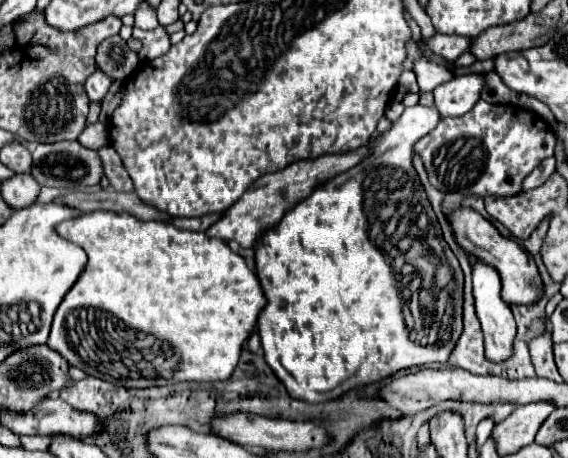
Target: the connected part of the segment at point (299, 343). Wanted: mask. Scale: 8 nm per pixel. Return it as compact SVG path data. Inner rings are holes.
M416 104L406 108L398 122L392 122L390 130L372 142L372 152L364 158L364 162L336 174L334 180L330 178L328 182L318 184L310 198L304 198L298 206L286 210L274 228L262 232L254 254L256 276L266 296L266 306L258 316L258 334L266 362L284 382L292 398L300 398L310 404L326 402L328 398L344 394L348 388L382 380L398 370L428 362L446 362L450 350L454 348L456 334L462 330L460 308L454 308L450 326L450 334L454 334L446 344L418 346L418 342L410 340L410 330L406 330L406 322L402 318L398 278L372 240L374 228L402 226L402 214L432 212L422 182L412 166L412 158L414 144L430 134L438 122L440 114L434 106L426 108Z

